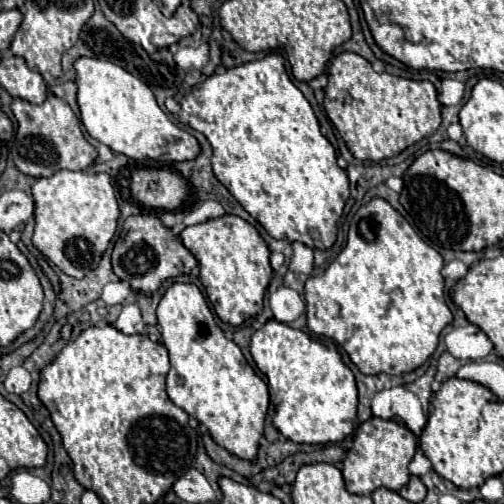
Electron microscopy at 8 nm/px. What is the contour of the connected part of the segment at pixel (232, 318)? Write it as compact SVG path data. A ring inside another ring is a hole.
M223 215L185 227L181 241L197 257L201 267L199 279L221 321L241 325L249 317L255 317L263 311L263 299L273 279L273 269L269 265L267 243L251 223L237 215Z

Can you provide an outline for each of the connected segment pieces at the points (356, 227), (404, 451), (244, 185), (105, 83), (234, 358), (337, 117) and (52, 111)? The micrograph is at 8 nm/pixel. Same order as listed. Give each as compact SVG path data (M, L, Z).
M371 199L367 205L361 205L357 209L357 213L353 215L351 223L349 223L349 237L347 237L347 245L345 249L337 255L337 259L321 273L321 275L313 275L307 279L305 283L305 303L307 303L307 325L313 333L317 335L325 335L325 337L331 337L333 341L337 341L337 345L349 355L351 363L361 371L361 373L367 373L367 375L379 375L379 373L387 373L387 375L401 375L401 373L407 373L407 371L413 371L417 369L419 365L423 365L427 361L427 357L435 351L437 343L439 343L439 333L447 327L447 323L453 321L453 315L445 303L445 281L443 281L443 275L441 275L441 269L443 269L443 257L433 249L429 247L417 233L415 229L407 223L407 219L395 211L385 199Z
M371 417L365 421L353 439L353 447L343 461L343 477L349 493L355 495L371 495L379 487L387 487L391 491L399 491L411 477L409 463L417 449L417 437L399 421L385 421L379 417Z
M281 53L207 77L185 93L180 106L179 121L203 133L213 147L215 177L273 239L301 241L311 249L329 249L335 243L337 221L349 199L349 179L337 165L333 145L321 135L309 101L291 83Z
M79 57L75 61L75 71L81 123L93 139L131 159L155 159L165 163L189 161L199 155L201 149L197 139L169 121L157 105L153 91L141 79L115 63L91 57Z
M173 283L157 305L157 319L171 359L169 399L185 409L189 417L207 425L215 443L241 459L253 461L269 409L267 383L253 371L241 349L225 337L197 285Z
M351 51L333 57L327 79L323 107L353 157L361 161L395 157L423 137L433 135L441 125L441 103L429 81L377 73L367 59Z
M53 93L41 105L15 99L11 103L11 111L17 119L17 135L11 155L17 169L23 171L25 175L49 177L61 169L81 171L95 161L97 149L89 145L89 141L83 137L81 123L65 99L59 99Z

